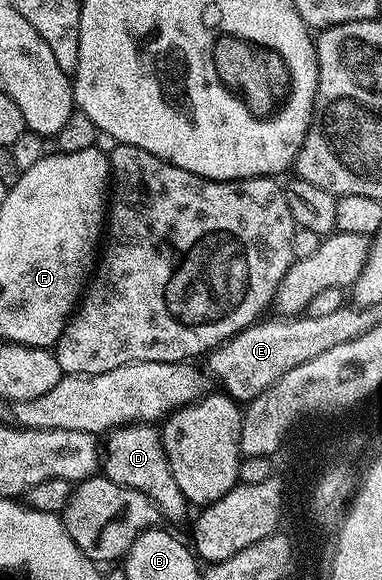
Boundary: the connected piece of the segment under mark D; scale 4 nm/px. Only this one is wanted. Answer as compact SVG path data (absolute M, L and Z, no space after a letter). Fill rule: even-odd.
M134 423L127 427L117 427L107 432L102 443L102 474L104 478L123 487L142 492L159 509L161 516L172 523L180 523L188 515L188 498L178 489L174 473L170 473L170 461L164 452L160 431L147 423Z

